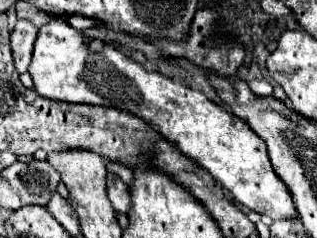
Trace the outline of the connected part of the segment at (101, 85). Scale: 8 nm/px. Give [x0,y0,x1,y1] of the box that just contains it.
[28,17,298,221]

